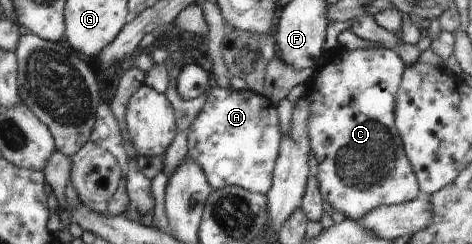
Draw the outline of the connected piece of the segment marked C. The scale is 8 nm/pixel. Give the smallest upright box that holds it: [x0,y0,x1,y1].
[308,47,419,219]

